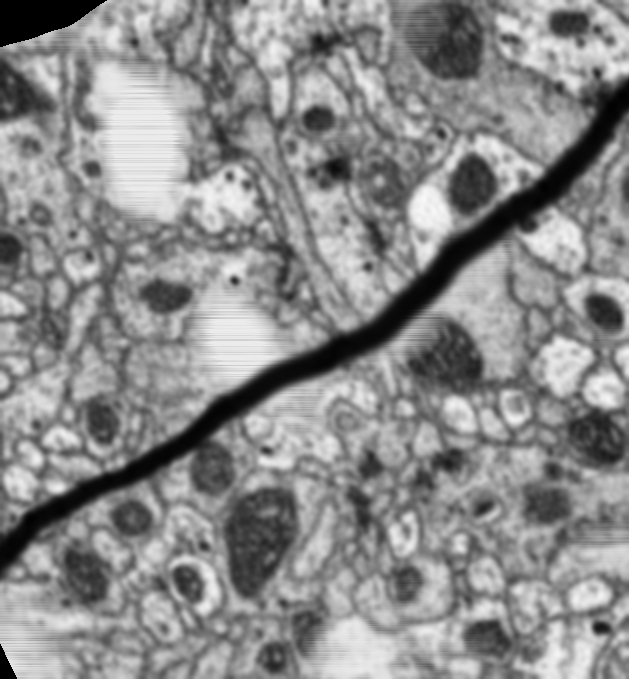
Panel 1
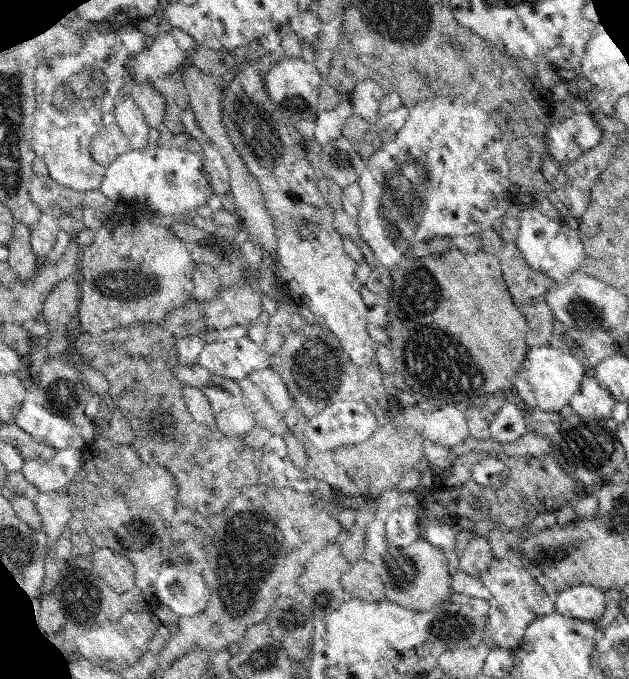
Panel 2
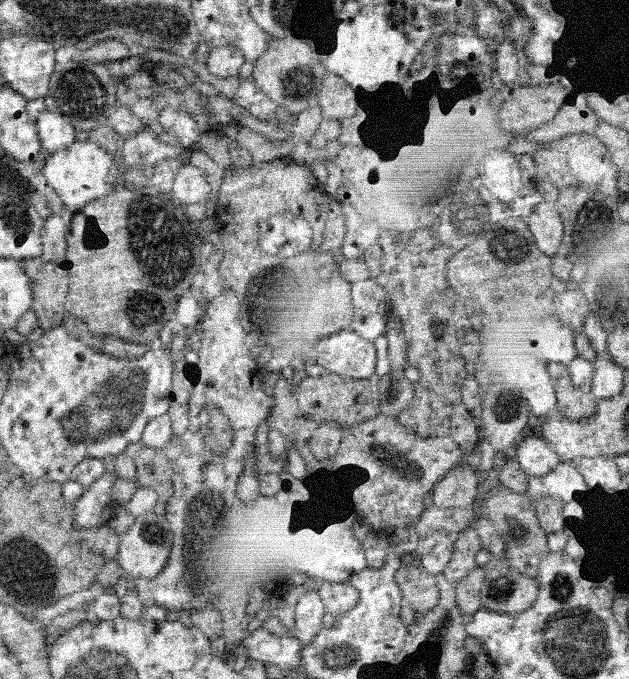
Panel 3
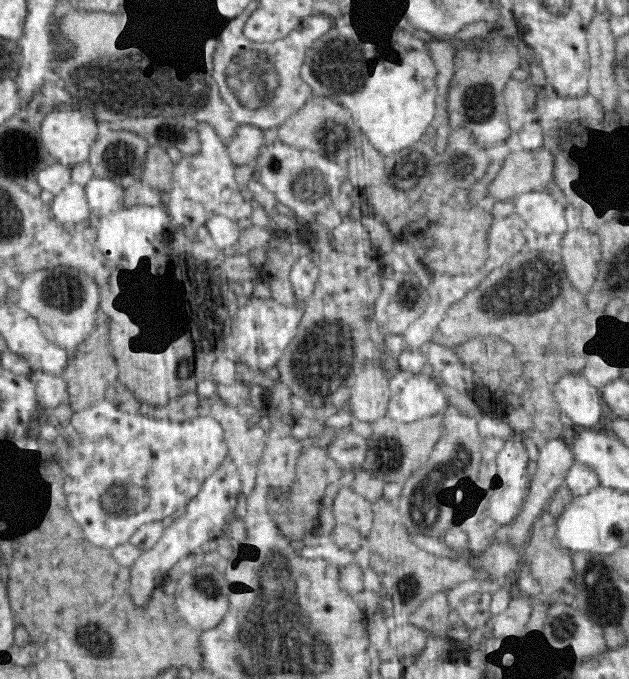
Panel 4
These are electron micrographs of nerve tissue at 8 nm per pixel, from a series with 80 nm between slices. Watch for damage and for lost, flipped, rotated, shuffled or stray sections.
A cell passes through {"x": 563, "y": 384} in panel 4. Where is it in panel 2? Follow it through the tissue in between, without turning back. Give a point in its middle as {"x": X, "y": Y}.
{"x": 61, "y": 433}

